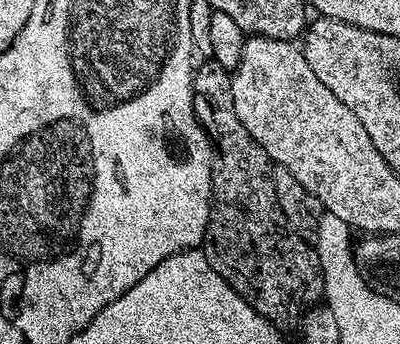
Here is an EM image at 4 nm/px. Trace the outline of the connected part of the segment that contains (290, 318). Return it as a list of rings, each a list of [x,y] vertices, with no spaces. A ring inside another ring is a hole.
[[[212,60],[201,63],[193,71],[193,111],[197,114],[197,122],[209,138],[209,145],[213,147],[213,192],[203,243],[205,255],[211,268],[215,268],[217,277],[227,280],[227,284],[235,288],[235,292],[239,292],[239,296],[243,296],[243,300],[247,300],[247,304],[251,304],[251,308],[259,312],[259,316],[278,328],[296,327],[303,311],[314,305],[325,292],[325,281],[321,275],[316,249],[306,239],[300,238],[281,215],[275,200],[271,159],[251,136],[251,132],[243,128],[243,120],[235,116],[230,71],[224,70]]]

